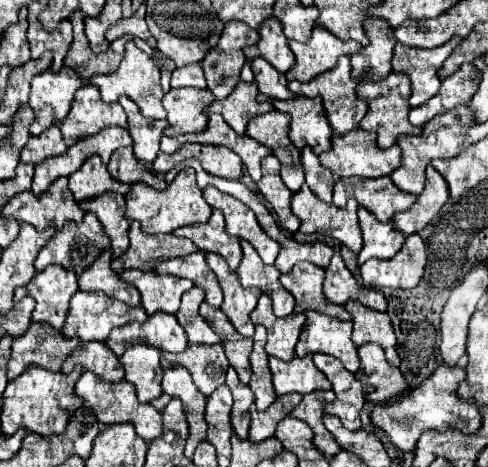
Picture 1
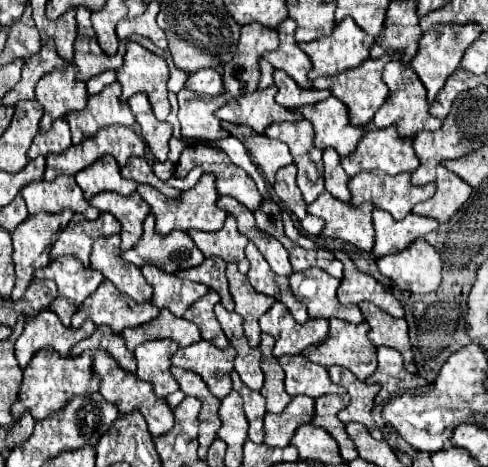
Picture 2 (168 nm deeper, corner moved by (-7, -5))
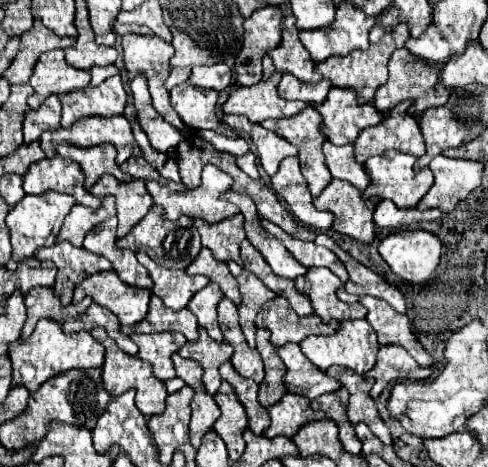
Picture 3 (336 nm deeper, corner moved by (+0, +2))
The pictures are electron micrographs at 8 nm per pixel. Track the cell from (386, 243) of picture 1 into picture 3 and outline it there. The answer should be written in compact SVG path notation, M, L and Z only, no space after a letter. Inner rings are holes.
M383 200L381 204L377 204L375 208L375 224L379 228L403 228L403 226L411 226L415 222L423 222L423 220L437 220L441 218L443 212L433 208L433 210L417 210L417 208L397 208L391 200Z

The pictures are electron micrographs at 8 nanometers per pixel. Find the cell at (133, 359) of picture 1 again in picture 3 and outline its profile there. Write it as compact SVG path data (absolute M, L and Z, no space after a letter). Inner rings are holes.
M179 332L161 334L131 334L131 340L139 346L139 358L153 366L153 374L159 380L169 380L175 376L171 356L187 342Z

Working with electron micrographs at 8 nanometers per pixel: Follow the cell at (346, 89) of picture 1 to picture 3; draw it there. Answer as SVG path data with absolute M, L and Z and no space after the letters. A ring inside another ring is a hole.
M397 24L393 28L393 32L387 32L377 44L371 44L367 50L349 52L349 56L331 56L329 60L323 60L321 64L317 64L317 70L323 74L323 78L331 80L333 86L355 88L359 104L373 102L375 90L381 84L385 84L385 80L387 80L387 62L389 62L389 56L393 54L393 50L401 48L407 38L409 38L409 28L405 28L405 24Z

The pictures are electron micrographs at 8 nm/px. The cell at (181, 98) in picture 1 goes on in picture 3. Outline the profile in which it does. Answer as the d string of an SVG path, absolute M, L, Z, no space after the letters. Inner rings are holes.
M189 82L179 84L171 90L171 106L189 128L195 130L207 128L217 134L237 138L239 134L219 120L217 98L219 98L217 92L195 88Z

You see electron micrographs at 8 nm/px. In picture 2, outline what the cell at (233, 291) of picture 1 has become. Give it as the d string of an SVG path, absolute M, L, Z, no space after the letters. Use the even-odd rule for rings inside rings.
M228 263L226 277L230 283L230 295L232 295L234 305L236 305L234 311L244 319L244 333L248 337L248 343L252 347L258 347L258 343L260 343L258 319L274 305L276 299L262 295L262 293L256 293L252 289L248 277L242 275L234 263Z

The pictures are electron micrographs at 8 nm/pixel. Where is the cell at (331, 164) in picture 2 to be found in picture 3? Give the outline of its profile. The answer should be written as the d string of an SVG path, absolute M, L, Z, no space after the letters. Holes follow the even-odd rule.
M325 142L323 152L325 152L325 160L333 178L349 180L359 190L365 190L369 186L369 174L365 172L365 164L355 160L351 144L335 146L331 142Z

